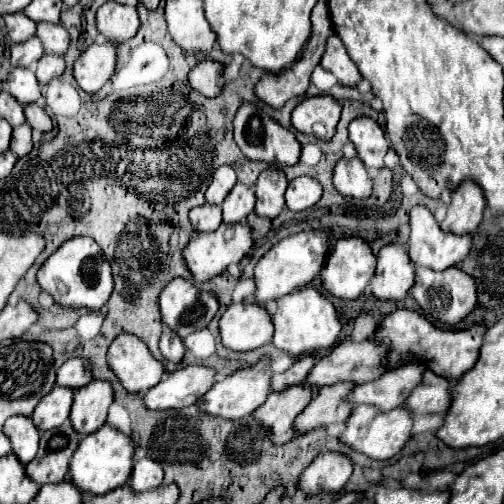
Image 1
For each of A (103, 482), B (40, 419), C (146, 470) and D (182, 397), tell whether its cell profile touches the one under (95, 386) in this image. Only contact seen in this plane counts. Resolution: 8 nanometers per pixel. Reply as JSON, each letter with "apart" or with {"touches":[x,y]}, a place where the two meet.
{"A":{"touches":[93,431]},"B":{"touches":[71,404]},"C":"apart","D":"apart"}

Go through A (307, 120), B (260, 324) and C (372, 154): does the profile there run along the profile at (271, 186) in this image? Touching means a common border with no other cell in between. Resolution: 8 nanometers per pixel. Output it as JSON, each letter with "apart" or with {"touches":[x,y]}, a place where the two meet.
{"A":"apart","B":"apart","C":"apart"}

